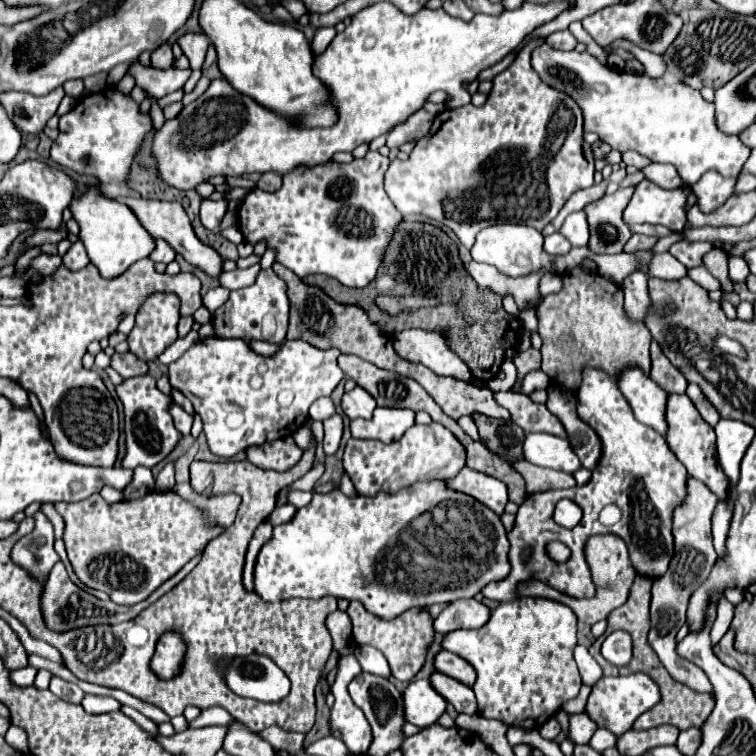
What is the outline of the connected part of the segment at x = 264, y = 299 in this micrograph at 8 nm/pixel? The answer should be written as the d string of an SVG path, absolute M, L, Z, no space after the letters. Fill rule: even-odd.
M264 269L258 273L256 281L250 287L232 291L228 301L214 311L214 335L224 339L242 339L242 341L268 341L282 345L288 331L288 295L286 283L272 271Z

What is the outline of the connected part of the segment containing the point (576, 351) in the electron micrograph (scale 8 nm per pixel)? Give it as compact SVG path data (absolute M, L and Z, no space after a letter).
M580 267L562 275L562 289L558 293L546 295L536 309L538 313L538 333L542 337L542 371L550 377L552 383L560 383L570 391L576 391L582 379L584 367L596 367L616 377L624 367L638 365L644 371L650 371L650 341L652 335L642 321L628 319L624 311L624 293L622 287L604 279L598 273L586 273Z

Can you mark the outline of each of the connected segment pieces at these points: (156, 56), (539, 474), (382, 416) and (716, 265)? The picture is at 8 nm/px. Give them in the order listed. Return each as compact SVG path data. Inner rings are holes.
M162 43L158 49L152 51L152 67L156 69L170 69L174 63L172 47L168 43Z
M526 461L526 491L528 493L538 493L544 489L566 489L574 487L576 481L570 473L564 471L554 471L554 469L544 469L538 465L532 465Z
M376 407L370 421L356 419L352 421L352 435L356 439L378 439L382 443L398 441L406 429L414 425L414 411L400 411L388 407Z
M712 249L706 257L704 257L704 265L706 269L720 279L720 283L724 292L728 293L733 290L734 284L728 279L728 255L726 251L720 249Z

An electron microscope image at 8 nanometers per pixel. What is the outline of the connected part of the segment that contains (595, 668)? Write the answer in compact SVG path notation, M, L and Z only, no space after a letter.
M576 645L574 659L578 663L578 669L580 669L580 675L582 675L582 683L594 685L602 677L600 665L594 661L594 657L588 653L588 649L584 645Z

